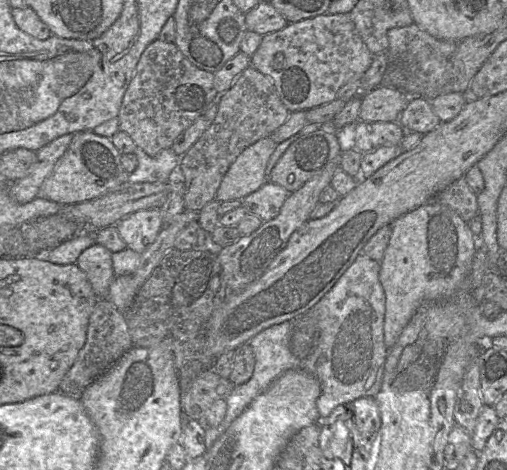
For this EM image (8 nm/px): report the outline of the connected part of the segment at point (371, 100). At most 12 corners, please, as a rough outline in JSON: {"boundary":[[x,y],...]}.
{"boundary":[[378,86],[365,92],[359,120],[398,121],[411,97]]}

